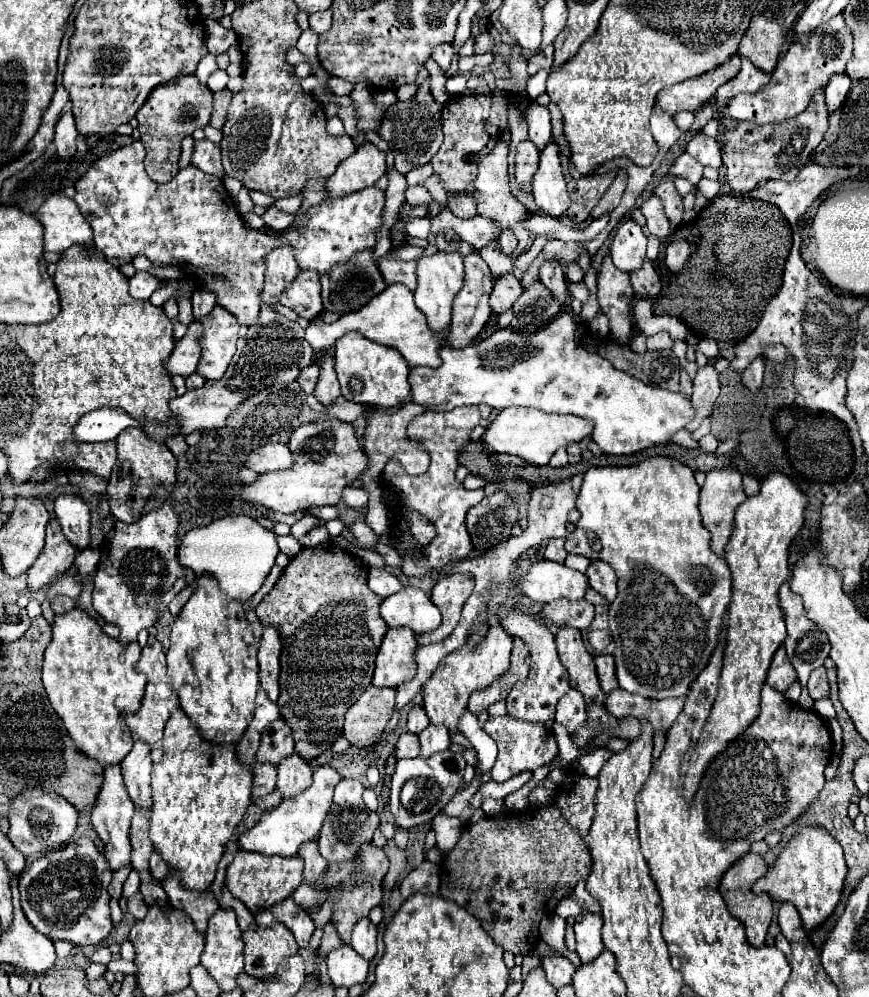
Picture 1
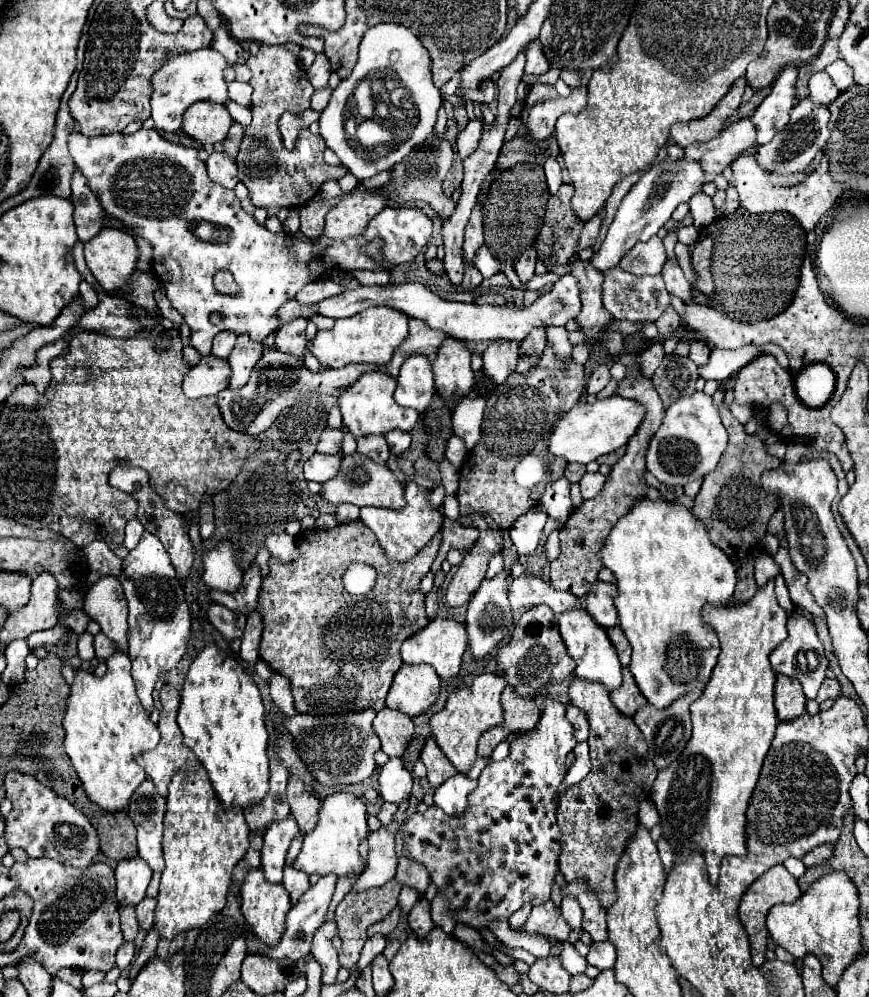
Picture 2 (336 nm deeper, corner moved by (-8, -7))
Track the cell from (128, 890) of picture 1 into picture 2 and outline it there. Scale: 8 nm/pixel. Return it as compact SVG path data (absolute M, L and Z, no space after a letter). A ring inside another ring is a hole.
M145 779L133 793L127 813L137 827L137 845L139 855L147 861L153 871L163 871L163 817L165 817L165 797L157 793L155 785Z

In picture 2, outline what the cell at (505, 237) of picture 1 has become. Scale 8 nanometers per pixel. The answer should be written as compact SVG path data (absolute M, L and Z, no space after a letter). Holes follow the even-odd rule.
M529 247L519 257L519 263L515 263L515 271L523 283L527 283L535 275L535 261L537 261L537 251L535 251L535 247Z

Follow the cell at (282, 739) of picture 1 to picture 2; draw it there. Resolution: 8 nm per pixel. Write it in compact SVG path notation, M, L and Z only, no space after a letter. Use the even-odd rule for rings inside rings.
M291 773L287 783L287 801L291 807L291 815L295 817L297 825L301 827L301 833L309 831L317 823L317 811L319 811L319 799L313 797L299 775Z

